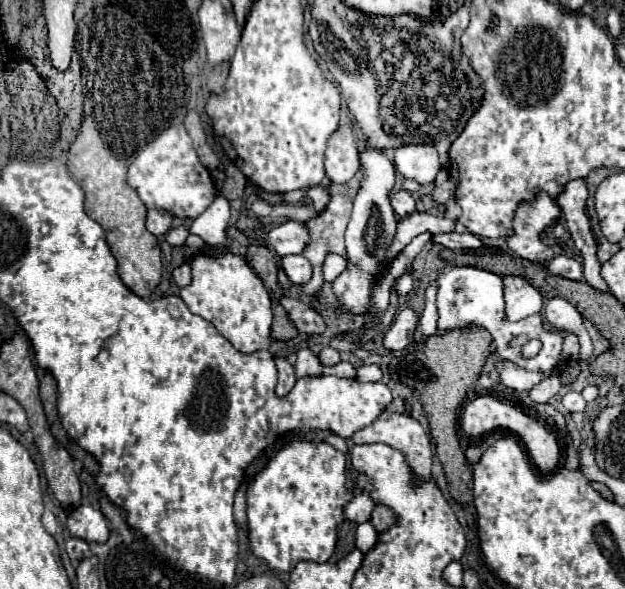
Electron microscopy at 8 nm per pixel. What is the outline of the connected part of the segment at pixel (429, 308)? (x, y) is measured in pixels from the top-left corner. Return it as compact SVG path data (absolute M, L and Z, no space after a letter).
M429 284L425 293L425 307L420 316L420 328L422 340L437 332L437 307L436 307L437 284Z

